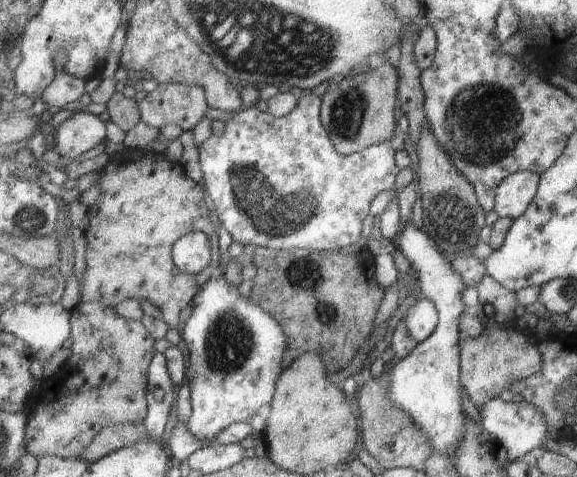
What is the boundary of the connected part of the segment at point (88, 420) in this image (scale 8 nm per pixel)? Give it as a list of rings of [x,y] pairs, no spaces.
[[[80,302],[72,309],[73,332],[72,359],[52,379],[44,381],[40,402],[35,404],[27,422],[26,451],[42,459],[56,456],[71,460],[79,459],[94,438],[105,428],[114,424],[144,422],[149,412],[147,389],[149,367],[155,356],[154,341],[148,329],[140,321],[124,319],[113,307],[102,302]]]

